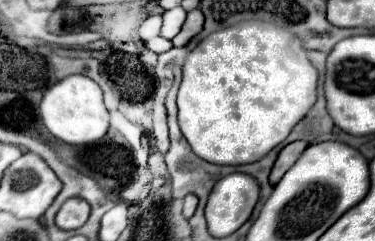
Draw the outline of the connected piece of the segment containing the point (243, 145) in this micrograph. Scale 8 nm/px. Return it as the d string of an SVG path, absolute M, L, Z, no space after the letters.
M243 20L237 22L233 26L221 28L217 32L211 32L209 36L205 36L197 48L187 56L185 64L183 64L183 80L179 86L179 94L177 94L177 106L179 106L179 126L183 136L187 138L187 142L191 144L191 148L195 150L195 154L207 162L213 164L249 164L249 162L257 162L263 156L267 156L267 152L271 152L277 144L281 144L289 132L295 128L297 122L301 122L305 118L305 114L313 108L315 100L317 100L317 80L319 80L319 72L317 68L311 64L311 60L307 58L307 48L301 44L301 40L287 28L275 24L275 22L267 22L267 20Z

